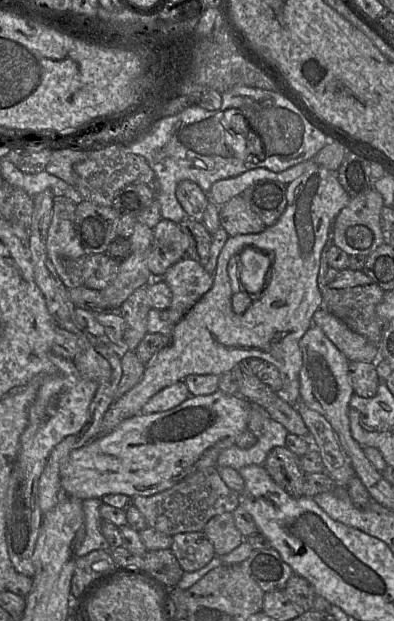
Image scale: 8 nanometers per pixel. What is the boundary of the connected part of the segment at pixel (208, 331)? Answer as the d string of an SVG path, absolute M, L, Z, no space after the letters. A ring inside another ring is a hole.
M311 166L286 185L286 200L286 208L274 225L260 233L228 238L218 257L212 287L173 326L170 343L145 365L140 382L110 405L96 438L107 435L123 420L139 414L153 395L188 375L220 376L246 358L260 358L278 369L282 379L281 394L287 403L294 406L301 399L299 342L313 324L315 311L322 308L322 294L317 285L320 255L330 227L350 197L338 182L336 172ZM246 248L259 249L270 259L264 287L257 294L249 294L244 286L243 291L234 293L227 271L230 259Z

